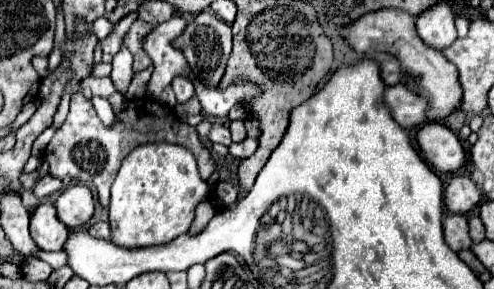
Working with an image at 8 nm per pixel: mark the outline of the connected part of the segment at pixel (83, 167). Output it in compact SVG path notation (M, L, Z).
M83 93L71 95L69 115L67 115L63 127L55 133L55 137L51 139L51 143L47 145L47 149L43 153L45 161L49 163L49 173L57 179L63 179L67 175L69 177L79 175L79 179L83 179L85 183L95 185L97 193L101 195L103 207L109 207L109 189L111 189L111 183L115 181L115 175L119 171L123 157L129 151L133 151L137 145L153 143L153 141L169 141L169 143L183 145L191 153L195 153L195 159L201 169L201 179L209 181L211 173L215 171L215 159L211 157L211 151L197 139L197 131L193 127L189 127L187 123L163 121L163 119L177 119L175 115L165 117L165 113L173 113L173 111L169 107L165 107L163 103L151 99L149 95L143 95L143 97L127 101L127 107L123 107L123 111L115 115L113 125L107 127L97 117L97 111L95 111L91 99L85 99Z

